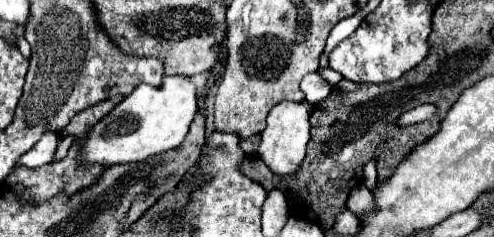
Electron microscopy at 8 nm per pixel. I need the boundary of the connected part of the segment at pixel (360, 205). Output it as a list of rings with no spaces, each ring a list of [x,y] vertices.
[[[360,184],[360,186],[356,186],[356,188],[352,190],[352,194],[350,194],[350,198],[348,198],[348,208],[350,208],[356,216],[360,216],[360,214],[372,210],[372,206],[370,206],[372,202],[374,202],[374,196],[370,194],[370,190],[368,190],[364,184]]]

